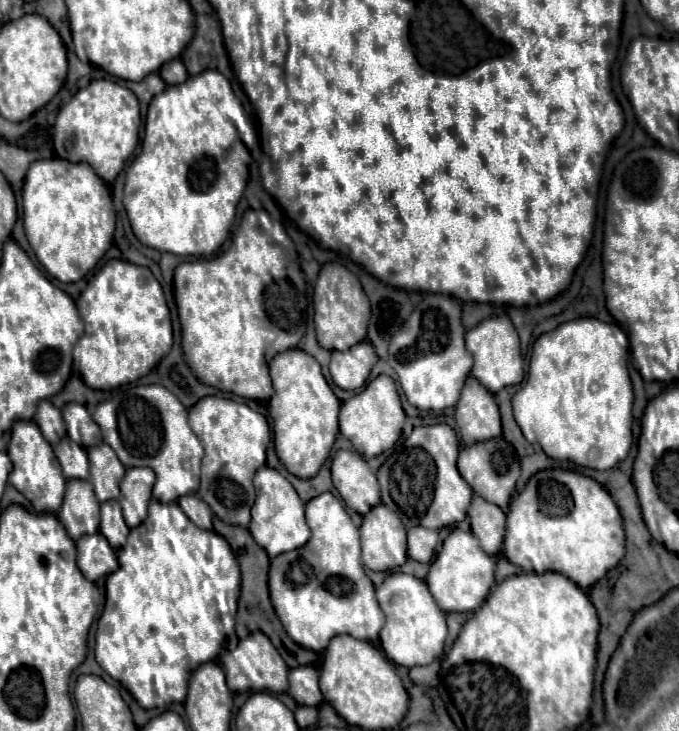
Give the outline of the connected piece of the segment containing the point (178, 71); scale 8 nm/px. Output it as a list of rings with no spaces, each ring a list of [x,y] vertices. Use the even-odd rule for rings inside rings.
[[[175,59],[175,61],[169,61],[161,67],[159,71],[161,79],[167,83],[167,85],[177,85],[177,83],[183,83],[187,79],[187,69],[185,65],[181,63],[181,59]]]

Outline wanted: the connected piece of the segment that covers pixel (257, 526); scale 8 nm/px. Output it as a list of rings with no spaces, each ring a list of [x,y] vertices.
[[[271,467],[259,469],[259,473],[255,473],[253,483],[257,491],[257,501],[251,509],[249,531],[257,541],[257,545],[263,547],[271,559],[277,557],[279,553],[303,547],[311,537],[311,531],[305,523],[305,513],[303,513],[305,503],[299,499],[293,485],[277,469],[271,469]]]

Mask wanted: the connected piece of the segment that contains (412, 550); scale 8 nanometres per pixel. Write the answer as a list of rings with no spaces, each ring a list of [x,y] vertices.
[[[411,527],[407,531],[407,543],[409,543],[409,557],[421,563],[429,563],[435,555],[439,535],[437,531],[423,529],[423,527]]]

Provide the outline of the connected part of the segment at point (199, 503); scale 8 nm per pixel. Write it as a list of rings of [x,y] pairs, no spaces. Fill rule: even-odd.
[[[183,495],[177,503],[179,503],[179,507],[185,511],[185,515],[187,515],[197,527],[201,527],[201,529],[213,529],[213,525],[211,525],[213,513],[211,513],[209,505],[207,505],[203,499],[199,499],[199,497],[195,497],[195,495]]]

